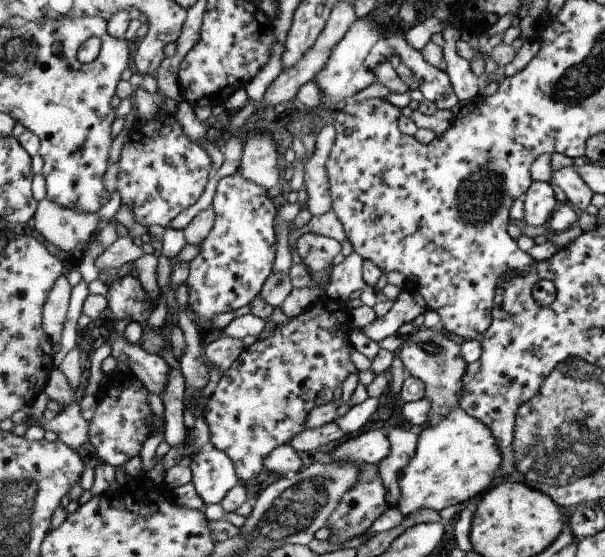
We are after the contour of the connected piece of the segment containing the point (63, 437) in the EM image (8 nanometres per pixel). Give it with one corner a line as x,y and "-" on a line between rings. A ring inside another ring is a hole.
73,404
57,413
49,421
46,421
44,418
35,421
30,415
25,424
28,427
41,426
45,430
52,431
69,448
72,447
74,450
77,450
77,448
89,441
90,436
90,422
85,420
79,406
80,404

